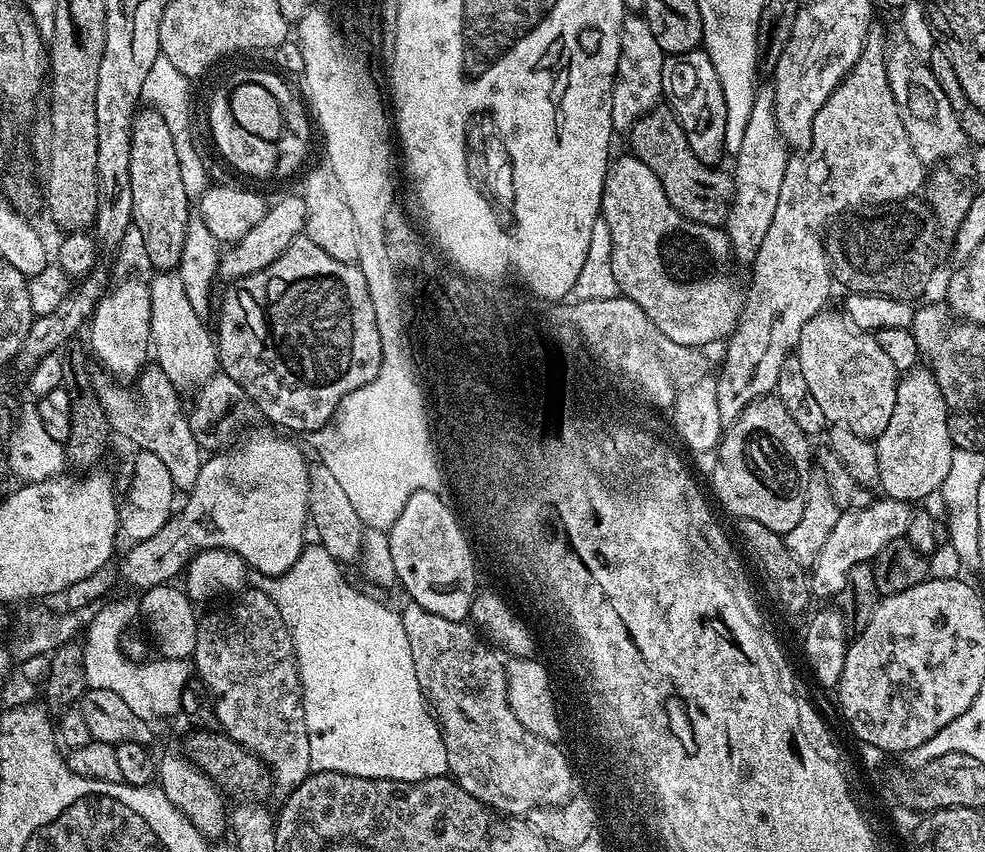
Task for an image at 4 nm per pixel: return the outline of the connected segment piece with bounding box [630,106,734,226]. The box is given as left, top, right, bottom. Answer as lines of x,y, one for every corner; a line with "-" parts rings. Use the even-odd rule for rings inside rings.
656,106
645,113
632,125
631,151
639,160
646,162
654,174
658,174
658,182
662,182
662,190
666,190
666,198
670,198
670,206
678,210
685,220
693,220
699,224
723,225
728,219
728,210
734,195
734,184
731,179
720,180
715,167
703,164
690,150
686,142
686,134
682,130
676,113
664,106

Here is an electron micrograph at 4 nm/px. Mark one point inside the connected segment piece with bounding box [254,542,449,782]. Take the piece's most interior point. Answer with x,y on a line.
366,716

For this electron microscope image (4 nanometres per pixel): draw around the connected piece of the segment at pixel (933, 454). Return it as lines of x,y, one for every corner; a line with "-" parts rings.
917,366
911,372
899,377
897,386
897,401
890,422
879,437
874,440
878,454
878,485
879,491
889,500
924,500
931,492
940,492
952,469
952,453
948,429
948,413
950,409
946,398
942,398
942,390
938,390
938,382
927,367

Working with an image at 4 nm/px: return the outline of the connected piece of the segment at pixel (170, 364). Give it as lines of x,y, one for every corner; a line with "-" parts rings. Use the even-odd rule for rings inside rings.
156,274
150,280
149,292
155,363
169,375
170,382
178,389
199,389
218,372
218,353
213,333
210,328
208,332
205,321
194,310
194,306
190,306
186,286
182,286
182,278
178,274

